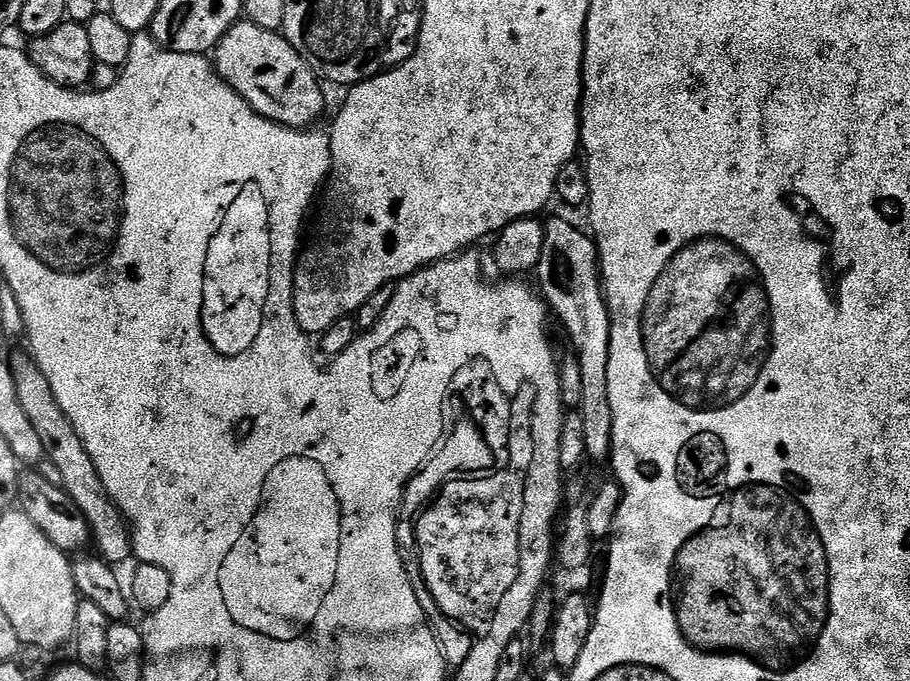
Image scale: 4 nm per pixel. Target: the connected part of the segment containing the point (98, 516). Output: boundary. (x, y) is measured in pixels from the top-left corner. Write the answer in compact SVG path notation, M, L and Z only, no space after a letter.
M20 352L13 354L10 358L12 374L14 376L14 387L18 392L18 403L22 406L22 411L26 413L26 418L30 418L34 425L34 431L38 433L38 438L42 438L44 455L54 462L54 467L62 474L63 489L73 500L74 506L81 511L88 523L91 532L91 543L96 548L103 559L113 566L120 566L124 559L132 556L132 542L130 539L130 528L126 523L123 512L116 507L115 502L108 497L102 482L98 478L98 470L94 470L94 462L90 454L86 454L86 446L82 438L74 430L72 423L66 418L62 406L58 406L58 398L50 390L50 382L46 382L46 374L31 355Z

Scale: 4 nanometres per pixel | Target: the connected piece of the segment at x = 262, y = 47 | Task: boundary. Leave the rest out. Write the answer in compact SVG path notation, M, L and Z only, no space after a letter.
M246 18L233 26L214 49L214 67L220 76L259 116L287 128L308 130L324 112L324 92L312 67L280 32L262 30Z

